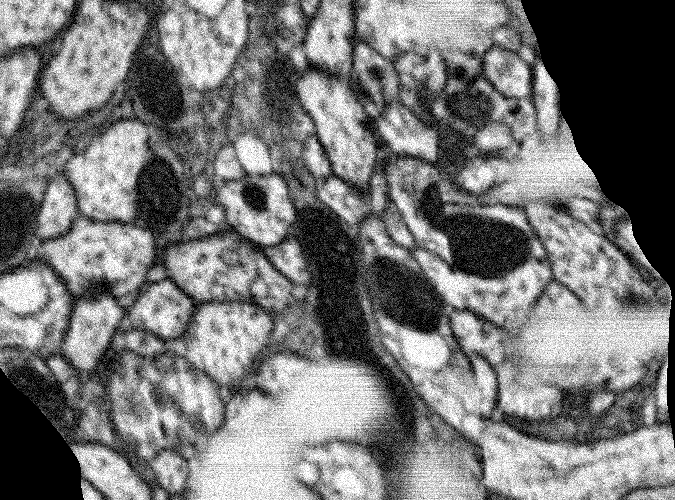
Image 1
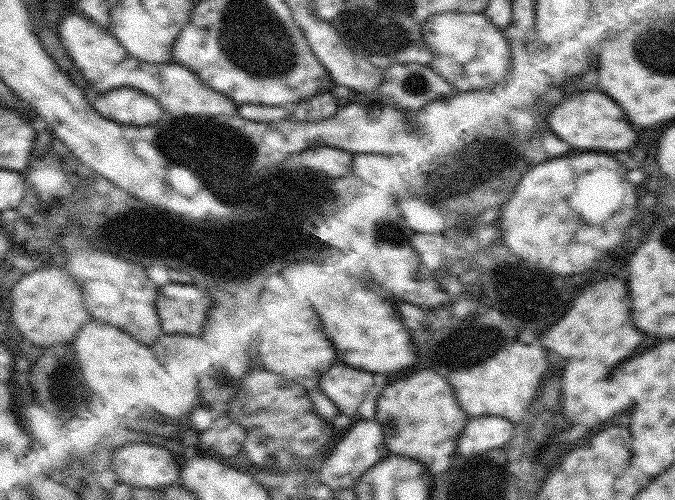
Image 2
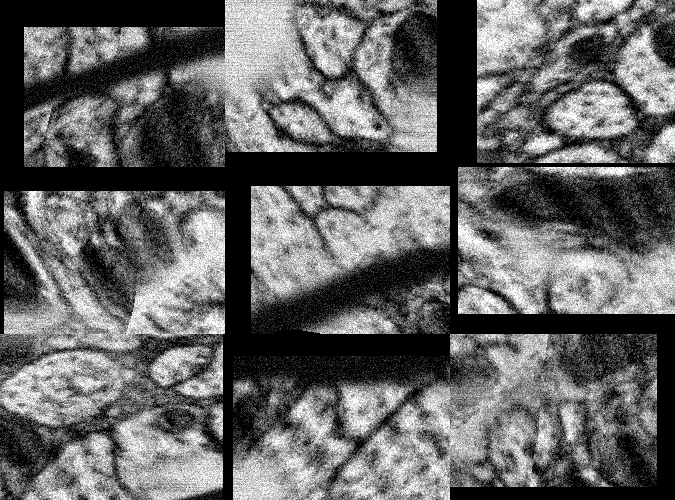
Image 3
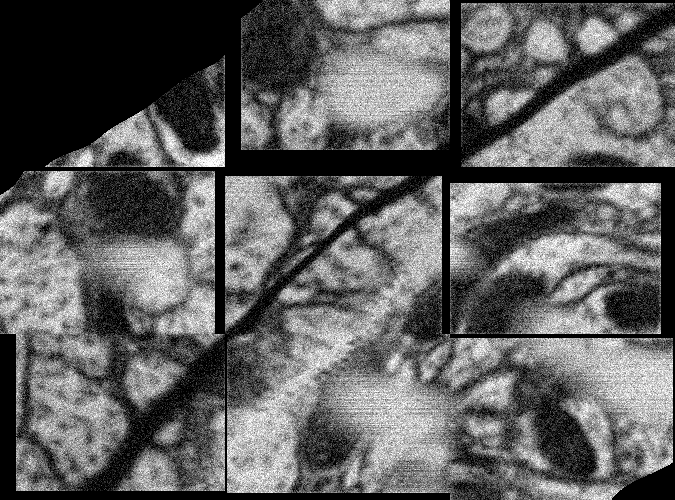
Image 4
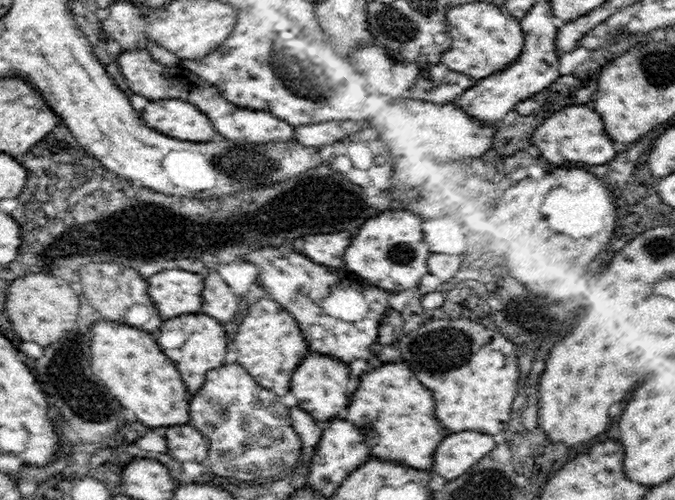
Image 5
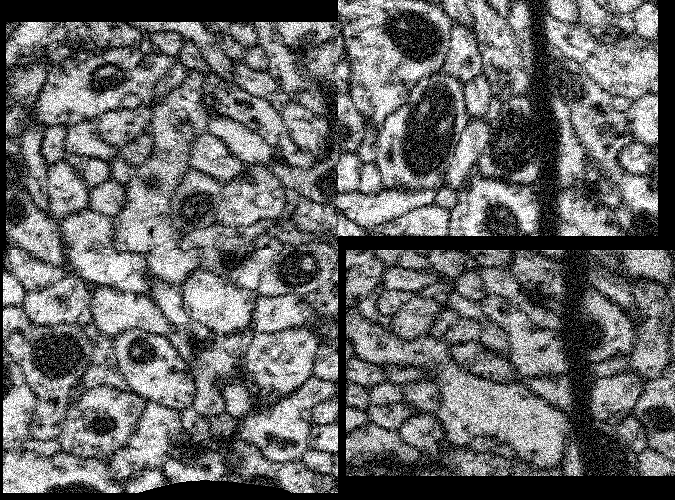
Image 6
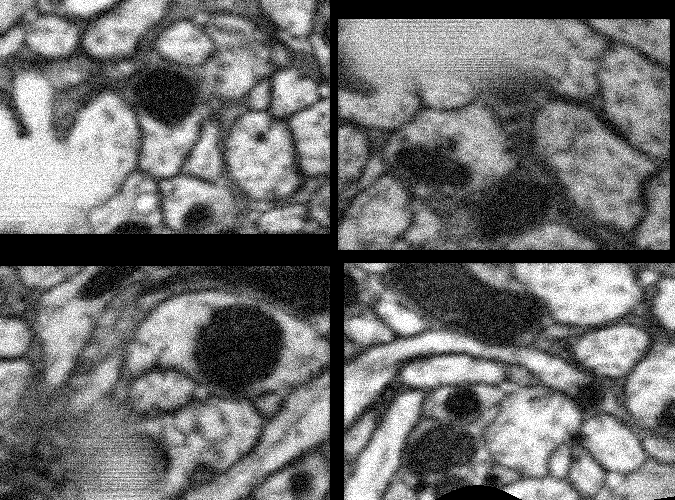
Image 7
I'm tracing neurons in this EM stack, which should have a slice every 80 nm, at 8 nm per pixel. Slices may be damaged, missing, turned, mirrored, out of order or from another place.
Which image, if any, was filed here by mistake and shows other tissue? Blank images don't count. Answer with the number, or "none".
6

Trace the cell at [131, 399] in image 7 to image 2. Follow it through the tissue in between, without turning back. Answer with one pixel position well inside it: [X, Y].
[124, 106]

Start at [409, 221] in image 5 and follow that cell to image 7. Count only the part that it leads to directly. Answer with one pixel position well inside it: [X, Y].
[380, 214]

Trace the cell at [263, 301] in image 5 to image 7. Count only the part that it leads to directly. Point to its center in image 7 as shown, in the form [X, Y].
[260, 154]

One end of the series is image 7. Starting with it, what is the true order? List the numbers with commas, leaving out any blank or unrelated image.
7, 4, 3, 2, 1, 5

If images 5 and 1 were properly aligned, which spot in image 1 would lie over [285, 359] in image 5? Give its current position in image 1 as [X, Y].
[205, 331]

